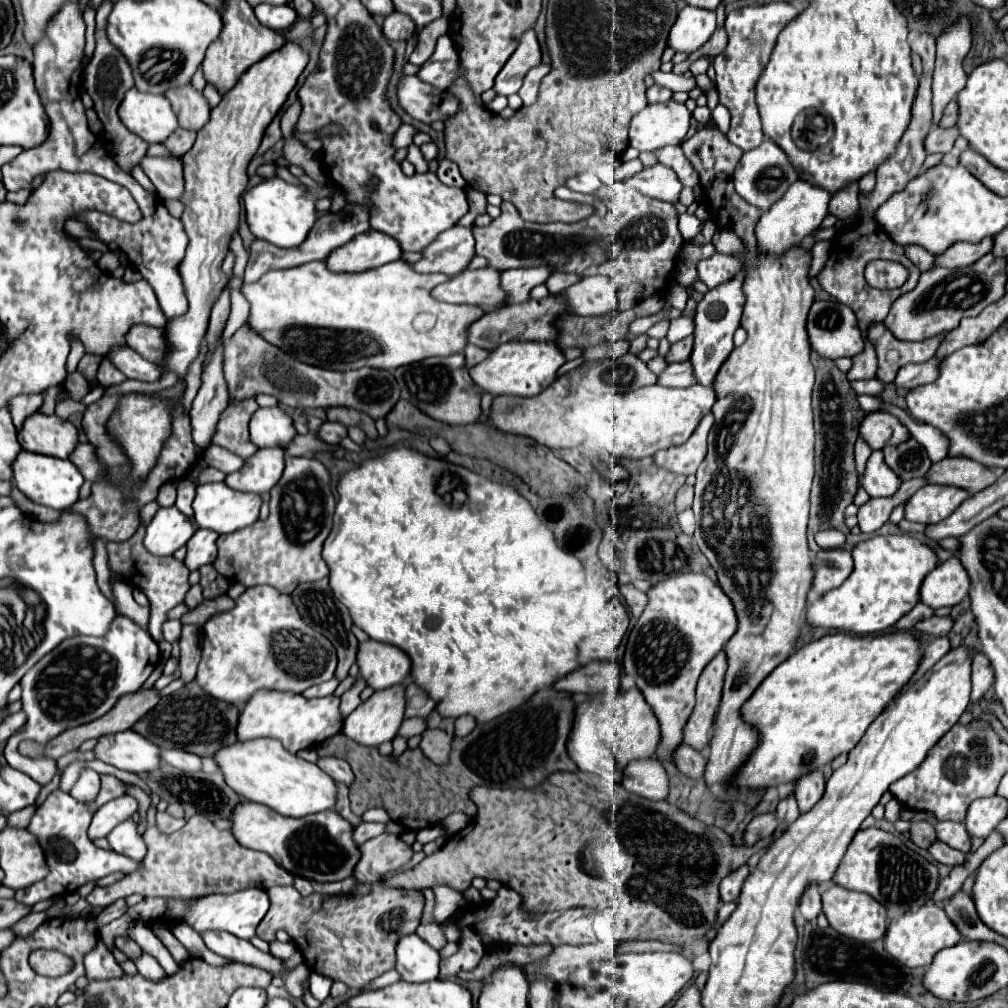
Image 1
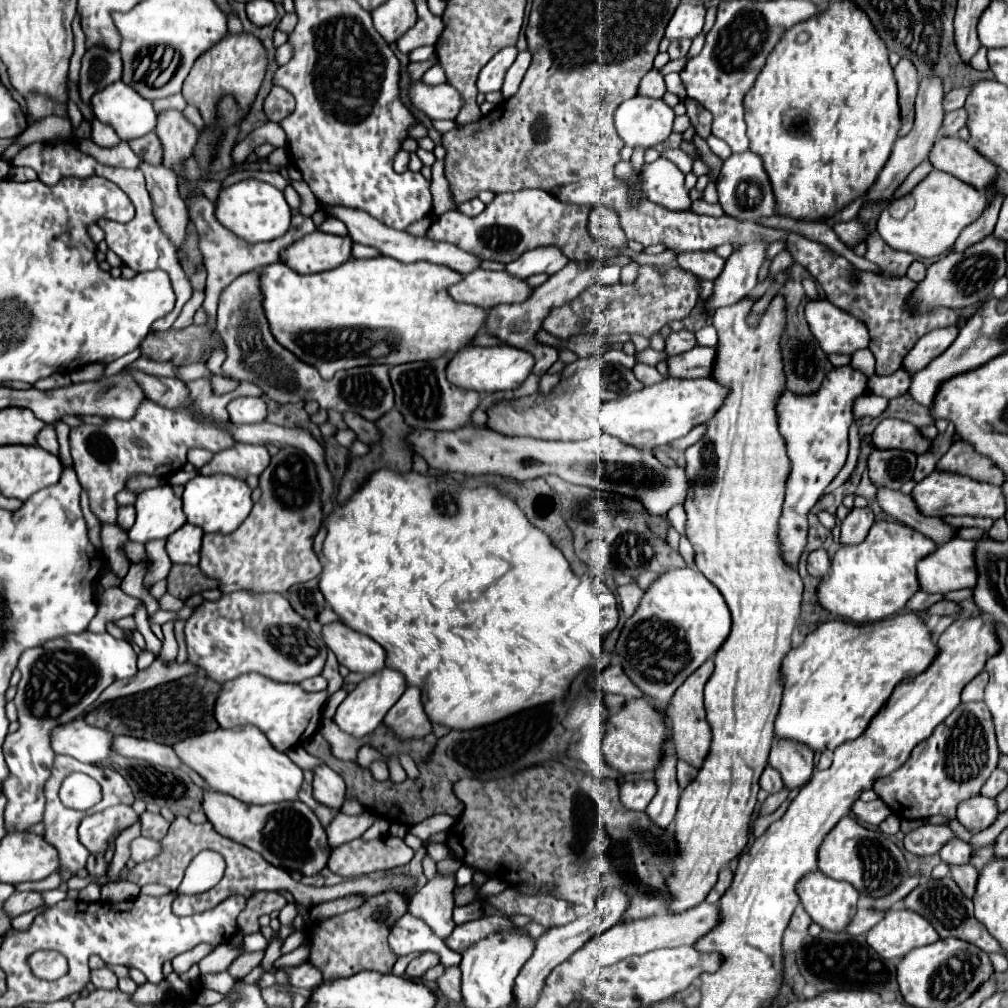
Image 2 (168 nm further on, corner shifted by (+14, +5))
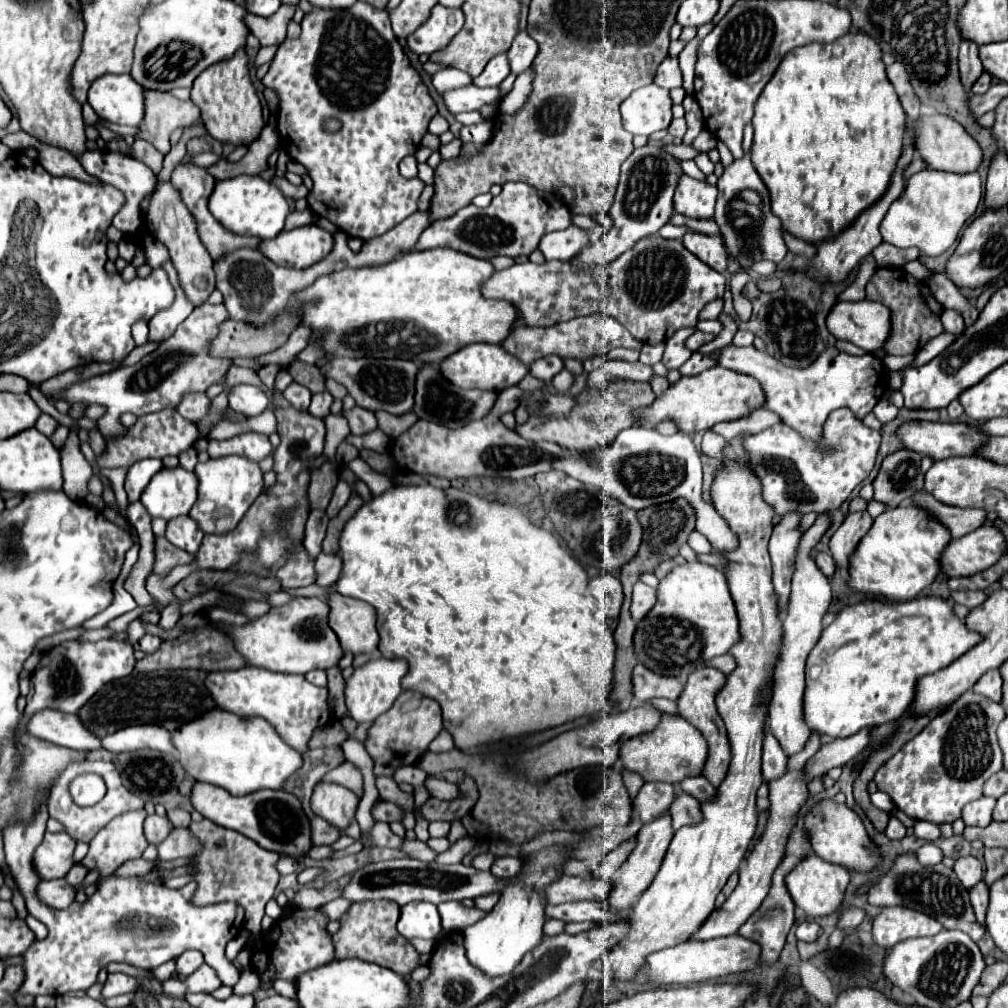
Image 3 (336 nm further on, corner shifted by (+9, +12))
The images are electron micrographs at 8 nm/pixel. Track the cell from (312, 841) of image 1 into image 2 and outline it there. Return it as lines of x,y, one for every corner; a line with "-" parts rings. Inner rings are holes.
205,790
203,810
215,832
259,852
273,866
279,866
289,872
299,872
303,876
313,876
327,866
331,848
327,844
325,826
319,822
315,812
301,800
251,806
239,802
229,794

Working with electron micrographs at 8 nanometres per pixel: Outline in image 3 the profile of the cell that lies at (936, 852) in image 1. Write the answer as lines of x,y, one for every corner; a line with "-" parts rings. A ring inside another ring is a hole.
978,883
978,887
970,889
970,903
976,915
976,921
980,925
986,925
986,909
988,909
988,887
982,883

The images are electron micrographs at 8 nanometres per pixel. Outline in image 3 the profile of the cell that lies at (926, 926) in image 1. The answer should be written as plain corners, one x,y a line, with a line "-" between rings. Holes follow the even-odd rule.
886,907
876,915
872,935
880,947
890,949
904,939
930,937
940,929
942,925
924,913
908,907

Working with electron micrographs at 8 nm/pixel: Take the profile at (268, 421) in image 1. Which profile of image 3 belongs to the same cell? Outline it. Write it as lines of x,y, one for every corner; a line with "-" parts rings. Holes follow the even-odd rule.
234,385
228,391
228,403
232,411
242,413
246,417
260,415
268,407
266,395
254,385

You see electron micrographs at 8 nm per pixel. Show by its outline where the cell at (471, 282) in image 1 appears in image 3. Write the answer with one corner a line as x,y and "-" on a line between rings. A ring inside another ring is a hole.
652,235
652,237
640,239
638,243
634,243
632,249
624,251
618,259
614,259
614,261
610,261
610,263
606,263
606,265
598,265
598,267
594,267
594,269
592,269
592,267
584,267
584,269
582,269
582,267
574,265
572,261
544,261
544,263
540,263
540,265
528,261
528,263
524,263
524,265
514,265
514,267
510,267
510,269
496,271
496,275
490,277
490,279
482,285
482,291
484,291
486,297
490,297
490,299
504,299
504,301
510,301
512,305
518,307
518,311
522,313
524,321
526,321
528,325
532,325
532,327
552,327
552,325
556,325
556,323
560,323
560,321
570,321
570,319
574,319
574,317
592,315
592,313
602,313
602,315
614,317
620,325
624,325
624,327
632,333
634,339
638,339
638,341
642,341
642,343
648,343
648,345
666,343
666,341
668,341
678,329
684,329
684,327
696,327
700,311
702,311
710,301
720,299
720,297
724,295
724,289
726,289
726,277
724,277
722,273
718,273
718,271
710,271
710,267
706,267
706,263
702,263
696,255
692,255
690,251
686,251
686,247
684,247
682,241
678,241
678,239
662,239
662,237
658,237
658,235

